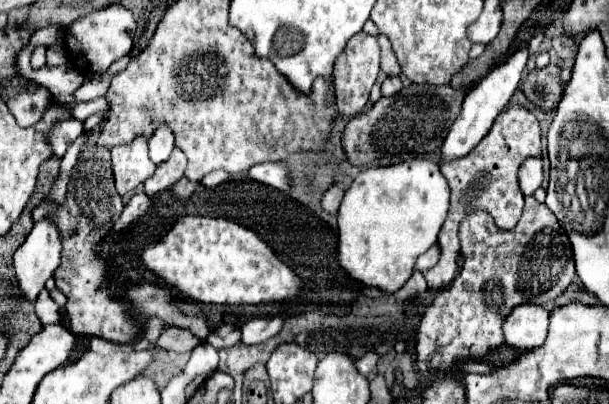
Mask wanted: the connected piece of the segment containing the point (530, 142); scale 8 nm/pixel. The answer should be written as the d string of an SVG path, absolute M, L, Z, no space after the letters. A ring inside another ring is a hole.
M510 106L504 110L490 132L478 142L478 146L458 162L446 162L440 166L448 186L450 186L450 210L438 234L438 244L442 250L442 258L438 266L422 272L428 288L438 290L446 288L458 274L458 256L460 256L460 240L458 240L458 224L470 210L486 210L496 220L496 226L502 230L510 230L518 224L524 196L518 186L518 166L528 156L540 156L540 124L524 106Z

